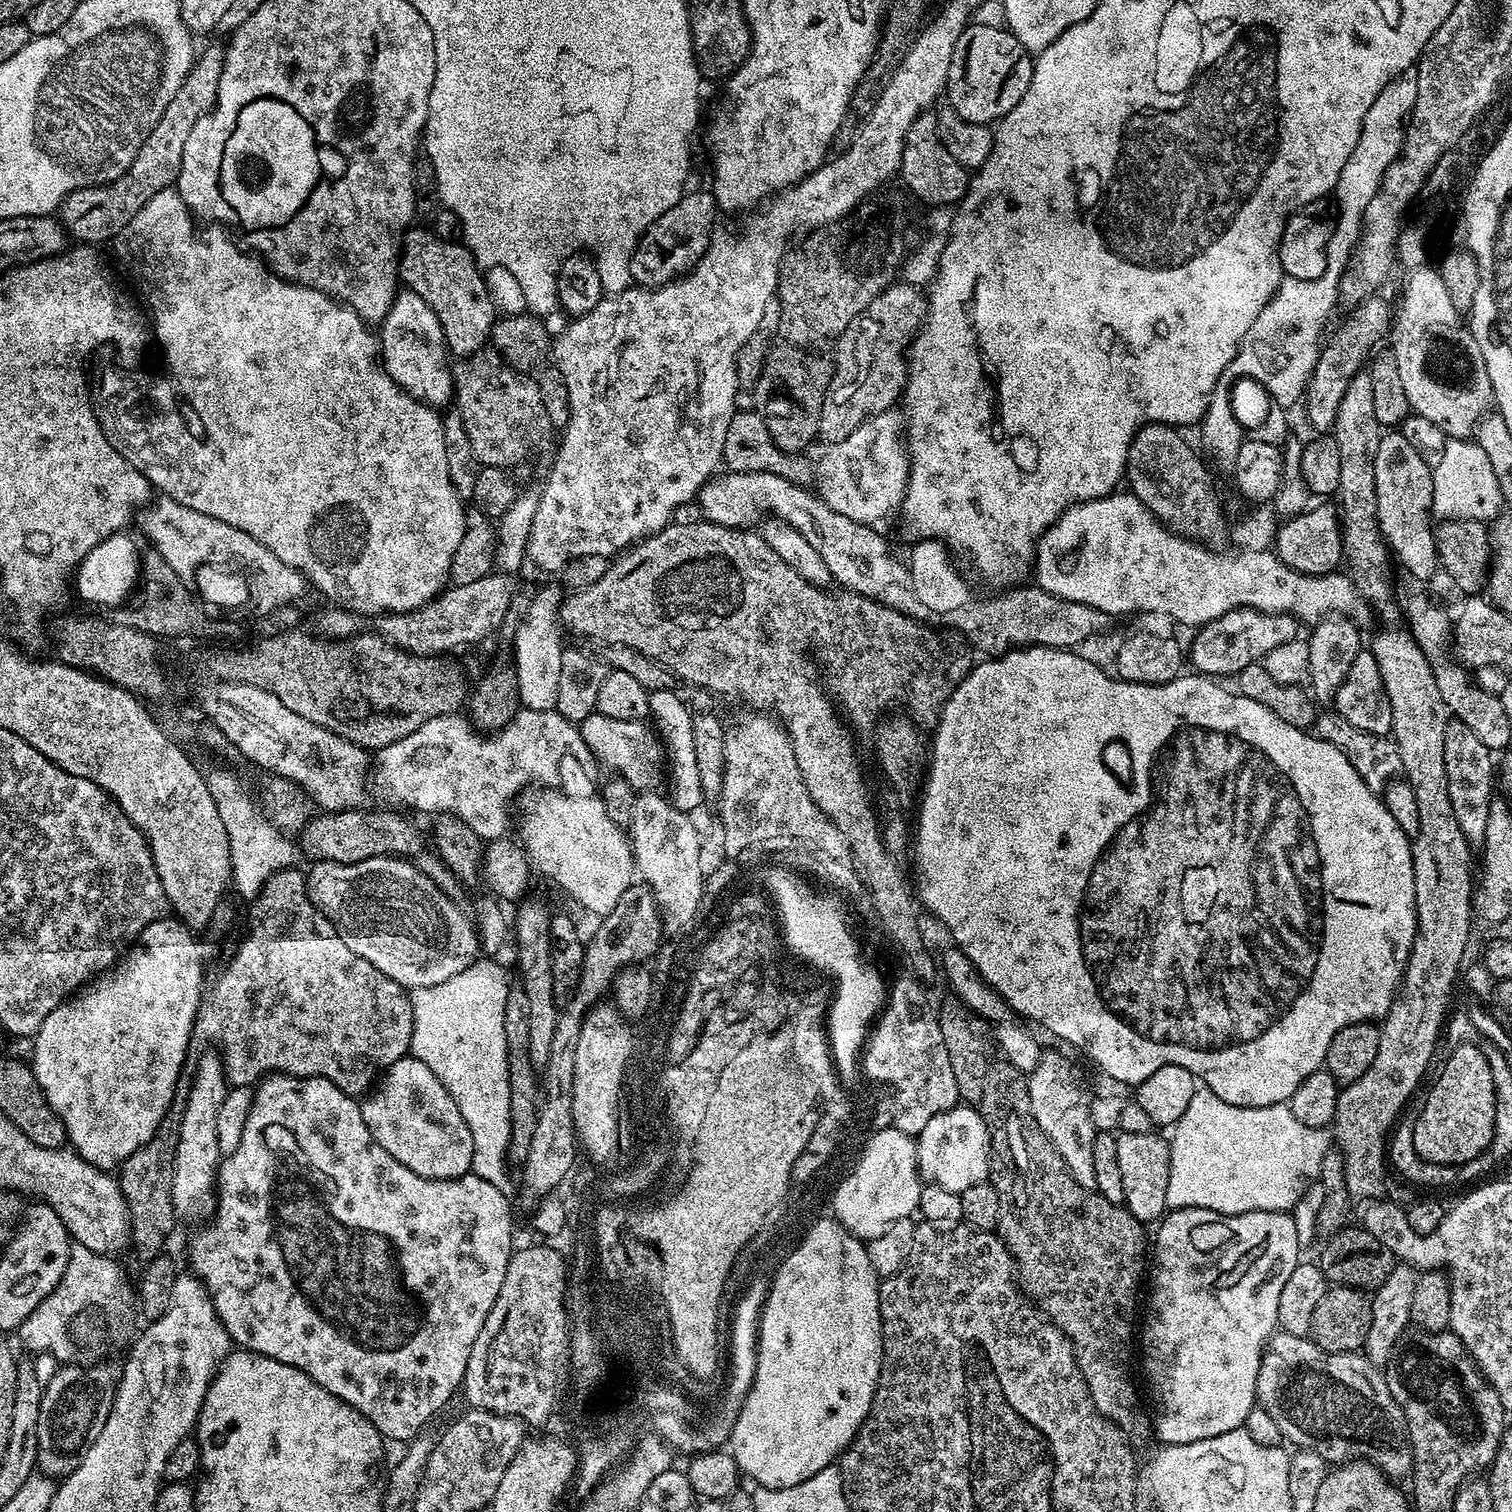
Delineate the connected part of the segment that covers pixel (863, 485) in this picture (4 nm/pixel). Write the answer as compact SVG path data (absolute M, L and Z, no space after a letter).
M891 408L878 415L870 416L864 420L862 426L856 428L852 434L839 440L837 443L827 445L826 452L821 456L817 466L814 466L814 480L816 476L817 493L821 500L826 502L832 510L851 518L859 524L875 525L888 512L892 513L899 507L904 499L905 486L908 485L911 460L907 455L904 441L906 426L903 415Z

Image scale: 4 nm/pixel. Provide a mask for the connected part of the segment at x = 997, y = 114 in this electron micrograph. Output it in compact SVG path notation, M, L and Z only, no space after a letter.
M971 23L954 46L946 86L949 107L966 122L991 125L1002 120L1029 88L1033 63L1031 53L1006 28Z

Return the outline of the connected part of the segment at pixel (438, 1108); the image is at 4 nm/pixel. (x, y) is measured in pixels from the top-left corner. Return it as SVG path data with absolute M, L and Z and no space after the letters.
M409 1054L391 1064L359 1106L378 1146L402 1162L402 1166L427 1180L456 1180L472 1172L474 1138L470 1126L466 1126L462 1110L458 1110L446 1086L438 1082L434 1070L415 1056Z

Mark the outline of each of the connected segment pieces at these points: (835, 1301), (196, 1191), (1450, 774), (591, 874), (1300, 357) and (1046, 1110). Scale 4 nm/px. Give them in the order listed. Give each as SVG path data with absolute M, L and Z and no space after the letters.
M835 1218L818 1219L817 1225L808 1230L805 1240L797 1243L793 1252L788 1254L776 1272L768 1291L767 1300L759 1315L758 1351L756 1353L756 1373L752 1380L752 1387L741 1406L740 1416L734 1422L730 1451L736 1459L736 1465L745 1477L748 1476L762 1488L789 1488L806 1482L818 1470L829 1467L852 1443L856 1433L860 1431L860 1424L870 1410L870 1402L874 1398L876 1380L880 1376L880 1359L884 1356L884 1335L880 1333L880 1286L881 1281L876 1275L874 1266L870 1266L868 1249L865 1241L847 1232L839 1220Z
M215 1051L212 1052L206 1053L197 1062L196 1073L190 1076L188 1099L184 1101L184 1113L178 1130L172 1201L176 1215L181 1219L209 1219L216 1210L218 1169L222 1159L218 1150L218 1109L222 1107L230 1085L224 1075L223 1059Z
M1452 716L1449 717L1446 733L1443 734L1443 762L1446 764L1447 789L1458 826L1471 845L1481 845L1494 800L1492 794L1496 791L1496 762L1493 751L1482 745L1475 737L1474 730L1470 730L1466 723Z
M532 790L527 793L527 796L529 795L528 801L525 802L524 813L520 816L519 843L524 849L524 855L528 857L529 865L531 865L535 871L537 868L546 879L553 880L570 899L577 900L586 911L597 912L597 917L603 918L607 912L614 910L615 904L618 903L618 898L622 898L622 890L626 890L634 883L634 861L629 837L625 835L618 825L614 822L610 822L610 817L606 814L606 810L602 810L602 802L595 795L567 796L564 792L552 791L556 790Z
M1388 94L1379 96L1374 102L1374 106L1370 106L1364 129L1358 138L1358 146L1354 146L1354 154L1350 154L1346 166L1342 166L1342 174L1338 174L1338 182L1334 189L1337 204L1335 207L1338 209L1338 215L1334 226L1334 234L1330 238L1330 246L1328 247L1328 265L1326 270L1322 270L1322 278L1299 280L1289 276L1281 279L1280 288L1277 290L1272 303L1266 305L1258 318L1254 318L1250 330L1240 344L1239 352L1232 359L1232 364L1226 373L1229 381L1233 382L1241 377L1256 379L1266 388L1273 401L1276 402L1286 402L1284 400L1298 400L1300 402L1305 399L1308 381L1312 379L1312 372L1322 349L1320 335L1323 334L1324 327L1328 324L1328 315L1331 314L1332 307L1337 307L1338 304L1337 292L1340 275L1346 270L1348 259L1352 257L1352 252L1356 249L1356 243L1360 240L1360 234L1364 226L1364 211L1370 206L1370 200L1374 198L1380 180L1384 177L1385 170L1395 162L1400 154L1402 145L1400 108L1391 100L1390 96Z
M1041 1051L1038 1066L1027 1073L1028 1097L1032 1123L1036 1124L1050 1138L1054 1150L1066 1162L1074 1182L1089 1190L1095 1189L1094 1182L1094 1138L1096 1122L1094 1119L1094 1100L1088 1097L1088 1088L1084 1085L1084 1076L1080 1068L1068 1056L1060 1052Z

